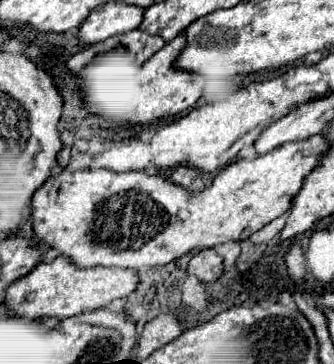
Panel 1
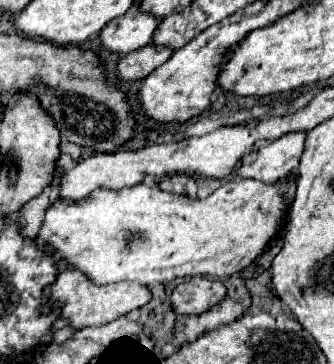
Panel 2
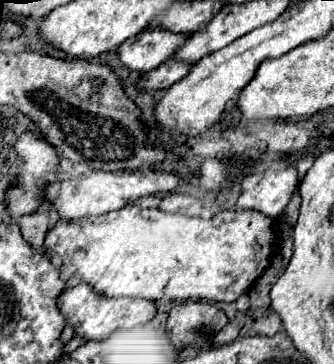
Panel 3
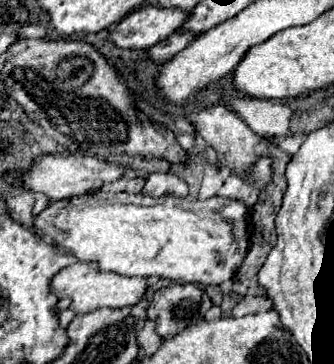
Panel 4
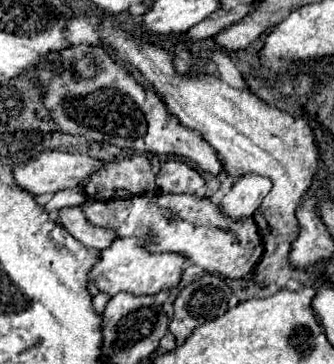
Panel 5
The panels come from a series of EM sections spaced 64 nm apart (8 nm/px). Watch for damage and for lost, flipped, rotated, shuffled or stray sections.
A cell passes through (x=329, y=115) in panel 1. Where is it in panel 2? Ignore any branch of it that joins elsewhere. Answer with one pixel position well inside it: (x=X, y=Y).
(x=275, y=160)

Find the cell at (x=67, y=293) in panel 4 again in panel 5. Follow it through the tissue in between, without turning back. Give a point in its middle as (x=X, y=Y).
(x=125, y=268)

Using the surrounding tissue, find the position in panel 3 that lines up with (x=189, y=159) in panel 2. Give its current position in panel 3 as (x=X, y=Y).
(x=192, y=181)

